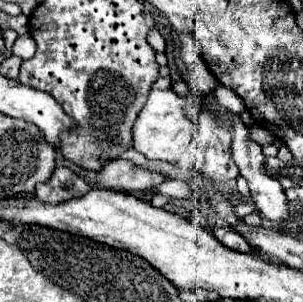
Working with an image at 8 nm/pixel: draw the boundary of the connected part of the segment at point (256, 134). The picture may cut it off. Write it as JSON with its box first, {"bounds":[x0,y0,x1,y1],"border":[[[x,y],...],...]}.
{"bounds":[249,125,275,147],"border":[[[251,125],[249,129],[251,129],[251,139],[253,139],[253,141],[257,141],[261,147],[275,143],[275,135],[273,135],[271,131],[267,131],[265,127],[259,127],[259,125]]]}

